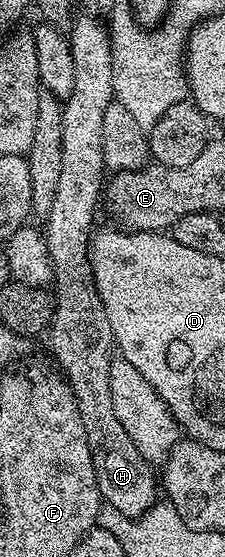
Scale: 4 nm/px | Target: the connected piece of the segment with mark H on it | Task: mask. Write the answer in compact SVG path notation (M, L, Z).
M75 17L68 26L76 80L72 84L70 97L65 99L62 107L64 157L60 181L56 183L56 196L52 196L52 208L44 220L44 233L54 273L54 318L48 327L48 335L50 350L58 361L57 369L68 379L80 420L84 420L88 452L92 452L92 468L96 468L96 484L103 503L116 508L116 512L124 516L139 518L154 506L160 490L156 485L155 471L154 474L150 471L153 470L151 463L140 456L140 448L136 448L132 436L128 436L124 424L120 424L112 409L110 364L115 349L114 337L108 324L108 312L104 312L100 292L96 292L88 245L88 235L95 225L94 209L100 206L104 183L108 178L102 129L104 111L115 101L112 48L107 27L103 23L101 26L97 17L86 17L90 18Z

